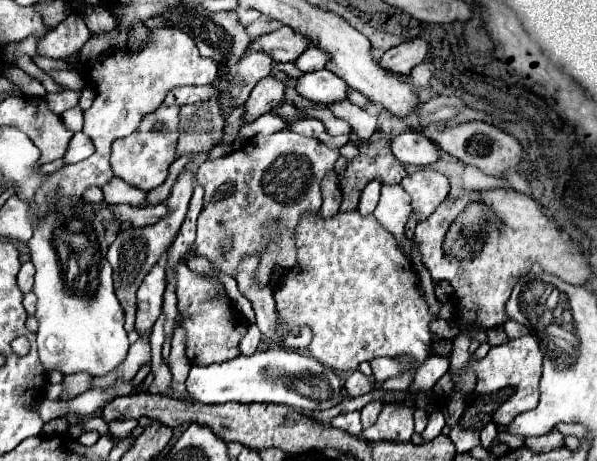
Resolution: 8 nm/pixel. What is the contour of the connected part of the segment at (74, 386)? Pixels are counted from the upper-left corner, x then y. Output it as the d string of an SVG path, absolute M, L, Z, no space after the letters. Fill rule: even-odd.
M73 374L73 376L65 376L62 381L64 390L61 399L71 400L71 398L83 394L85 390L91 388L91 382L93 382L93 376L91 376L91 374Z

